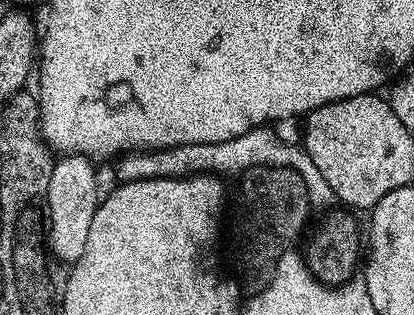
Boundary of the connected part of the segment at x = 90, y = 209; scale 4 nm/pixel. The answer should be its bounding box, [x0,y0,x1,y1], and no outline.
[46,154,98,266]

